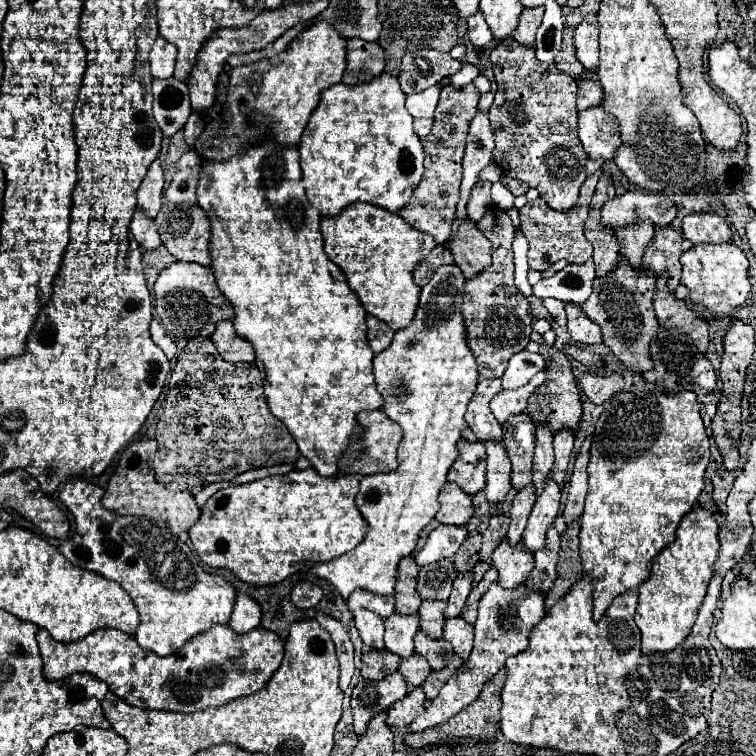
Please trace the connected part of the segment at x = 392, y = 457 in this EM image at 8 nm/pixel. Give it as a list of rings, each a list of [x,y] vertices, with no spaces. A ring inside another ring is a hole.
[[[382,410],[372,412],[358,412],[358,424],[362,426],[360,436],[352,436],[350,446],[344,450],[342,458],[338,458],[338,470],[342,474],[380,474],[380,472],[392,472],[398,466],[396,450],[402,440],[402,430],[396,422],[390,422],[388,416],[382,414]]]

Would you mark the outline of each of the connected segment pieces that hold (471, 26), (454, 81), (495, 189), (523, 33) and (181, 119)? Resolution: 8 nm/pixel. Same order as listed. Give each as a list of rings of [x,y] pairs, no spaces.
[[[480,10],[468,18],[468,36],[470,36],[470,42],[476,46],[476,50],[492,42],[492,32],[484,22],[484,16],[480,14]]]
[[[462,62],[462,70],[460,70],[458,74],[454,74],[454,76],[448,76],[448,78],[450,78],[450,84],[452,84],[452,86],[460,88],[460,86],[470,84],[478,74],[480,74],[480,72],[478,72],[476,66],[472,66],[472,64],[468,64],[468,62]]]
[[[502,182],[492,184],[491,195],[492,200],[494,200],[494,204],[496,204],[498,208],[502,208],[502,210],[514,208],[514,204],[512,204],[512,202],[514,202],[514,196],[512,196],[512,192],[510,192]]]
[[[544,6],[542,8],[524,8],[520,14],[516,34],[512,34],[512,38],[524,46],[534,46],[534,38],[540,28],[542,16],[544,16]]]
[[[176,78],[154,80],[152,94],[154,94],[154,118],[160,130],[166,136],[174,136],[178,130],[184,128],[188,116],[192,114],[186,84]]]

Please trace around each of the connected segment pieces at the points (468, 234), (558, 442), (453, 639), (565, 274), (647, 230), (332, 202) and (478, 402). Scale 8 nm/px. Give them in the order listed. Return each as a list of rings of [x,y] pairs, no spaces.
[[[468,218],[460,224],[456,238],[446,242],[446,248],[452,252],[456,266],[466,278],[472,278],[474,274],[488,268],[488,264],[492,264],[492,250],[488,238],[484,238],[484,234],[480,234],[476,224]]]
[[[562,428],[554,434],[554,466],[550,474],[560,486],[564,486],[564,480],[566,480],[572,444],[574,444],[574,432],[570,428]]]
[[[460,616],[448,618],[444,624],[444,640],[448,640],[454,646],[454,652],[462,660],[468,660],[474,640],[474,626],[464,622]]]
[[[588,260],[586,264],[568,264],[552,278],[542,278],[538,284],[534,284],[534,296],[552,298],[552,292],[562,292],[562,302],[584,304],[592,294],[594,278],[596,274],[592,260]]]
[[[638,222],[632,226],[622,226],[616,230],[616,238],[620,242],[620,254],[628,258],[628,262],[634,268],[642,266],[642,254],[648,246],[648,242],[654,236],[652,222]]]
[[[388,72],[376,76],[370,84],[334,84],[322,90],[320,104],[310,116],[310,122],[298,143],[298,162],[302,170],[300,182],[306,198],[322,216],[336,216],[352,202],[368,202],[390,212],[400,212],[422,178],[422,160],[424,150],[420,138],[412,130],[412,116],[404,106],[404,92],[398,78]]]
[[[486,378],[478,384],[478,388],[468,404],[464,420],[480,442],[486,442],[486,440],[502,442],[502,428],[488,406],[490,400],[494,398],[494,394],[500,390],[502,390],[502,378]]]

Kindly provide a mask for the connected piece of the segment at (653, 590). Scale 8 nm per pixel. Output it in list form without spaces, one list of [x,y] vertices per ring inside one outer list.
[[[702,506],[692,508],[676,530],[676,540],[668,544],[650,566],[650,578],[640,584],[638,608],[634,614],[636,626],[642,632],[642,652],[670,652],[692,630],[698,608],[706,596],[706,586],[712,578],[712,566],[718,558],[718,524],[714,514]]]

